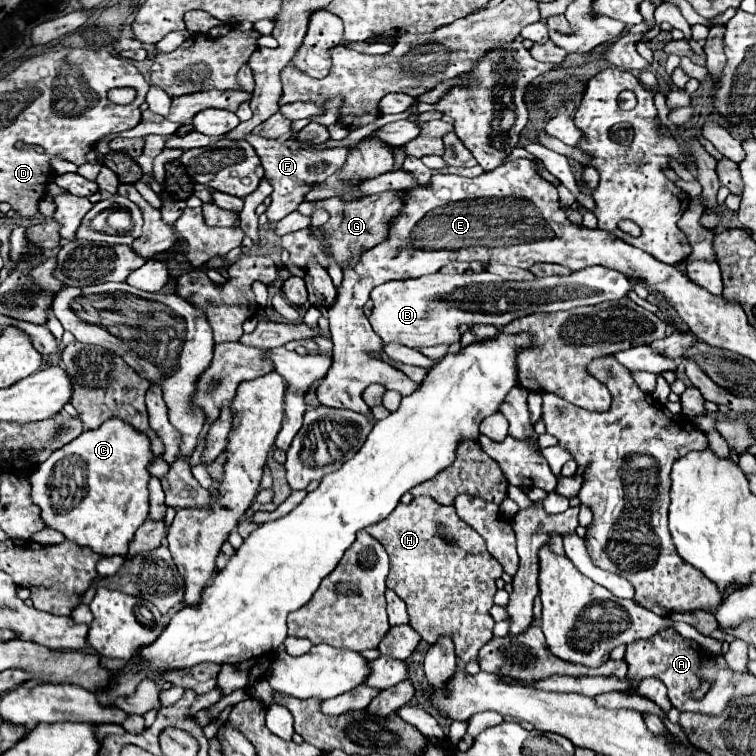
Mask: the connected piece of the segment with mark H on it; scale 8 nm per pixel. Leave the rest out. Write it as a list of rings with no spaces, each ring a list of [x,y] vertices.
[[[428,495],[414,497],[408,505],[398,505],[386,519],[366,527],[366,531],[378,539],[390,555],[390,575],[386,585],[404,599],[410,615],[410,627],[418,631],[422,639],[434,643],[440,635],[450,635],[456,647],[456,655],[468,663],[478,657],[478,649],[492,637],[494,619],[490,609],[494,607],[496,579],[502,577],[502,565],[488,553],[486,541],[462,519],[452,505],[434,503]]]

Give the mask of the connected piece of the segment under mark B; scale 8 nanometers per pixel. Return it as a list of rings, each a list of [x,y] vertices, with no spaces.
[[[586,267],[566,277],[546,277],[534,283],[516,283],[492,277],[492,273],[462,273],[442,275],[432,273],[418,279],[388,281],[374,287],[374,311],[370,315],[372,329],[384,339],[384,343],[400,343],[412,349],[432,347],[440,343],[454,343],[461,339],[458,327],[474,323],[492,323],[504,327],[510,321],[532,313],[554,313],[562,309],[574,309],[580,305],[594,305],[602,301],[616,301],[626,297],[632,289],[630,275],[622,275],[612,267]]]

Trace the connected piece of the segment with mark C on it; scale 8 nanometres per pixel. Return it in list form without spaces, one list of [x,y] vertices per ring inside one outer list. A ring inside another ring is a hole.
[[[110,417],[100,427],[88,429],[74,441],[56,449],[42,465],[36,467],[36,471],[30,475],[32,499],[36,505],[40,505],[42,519],[50,527],[62,531],[66,539],[88,545],[98,553],[126,555],[138,527],[148,519],[148,481],[152,477],[148,467],[156,459],[158,457],[152,451],[150,437],[144,431],[130,427],[130,423],[124,419]]]

